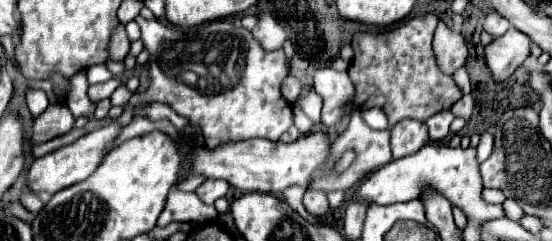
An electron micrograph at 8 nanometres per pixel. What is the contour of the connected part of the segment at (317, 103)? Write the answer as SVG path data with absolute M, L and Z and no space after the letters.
M312 89L308 91L308 95L304 95L300 101L300 107L304 111L304 115L308 115L314 123L320 123L320 109L322 109L322 97Z

